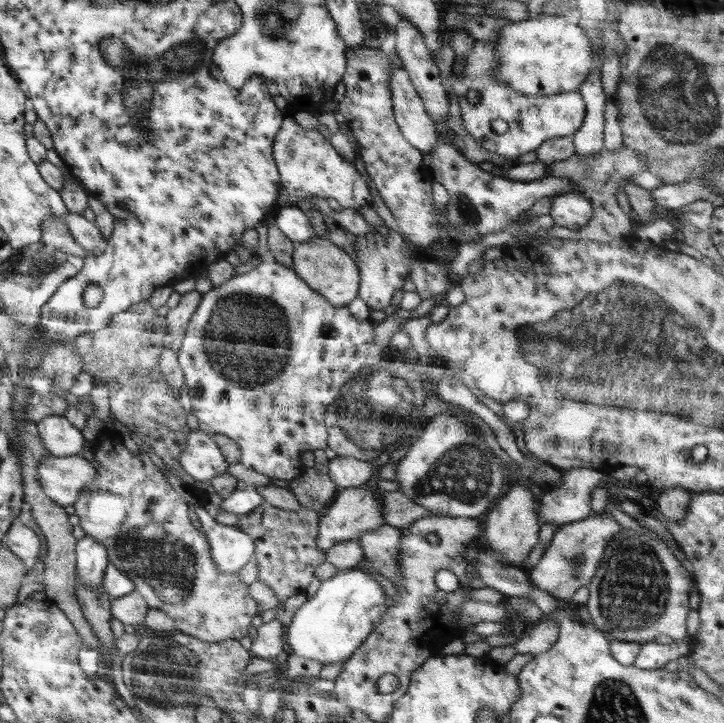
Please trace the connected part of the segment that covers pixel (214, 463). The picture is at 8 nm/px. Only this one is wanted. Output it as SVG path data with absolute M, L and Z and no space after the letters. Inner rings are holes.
M188 442L186 454L179 457L183 469L192 475L192 478L201 481L210 481L214 476L227 472L229 463L224 459L220 449L211 442Z

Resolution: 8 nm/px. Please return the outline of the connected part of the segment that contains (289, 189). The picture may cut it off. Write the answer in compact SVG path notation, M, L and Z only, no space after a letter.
M292 113L287 114L273 143L273 157L279 172L282 190L278 200L288 200L290 205L309 201L310 196L320 196L324 200L333 198L343 209L356 210L374 208L373 197L368 184L352 162L344 160L319 131L300 127Z

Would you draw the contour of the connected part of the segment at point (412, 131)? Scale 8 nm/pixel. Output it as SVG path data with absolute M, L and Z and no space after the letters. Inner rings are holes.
M394 70L390 79L394 117L402 137L422 154L429 153L441 141L439 126L426 113L406 70Z

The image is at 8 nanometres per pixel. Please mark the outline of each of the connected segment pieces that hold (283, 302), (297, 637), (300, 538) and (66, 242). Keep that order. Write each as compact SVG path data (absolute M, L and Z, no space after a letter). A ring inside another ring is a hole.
M270 250L264 254L261 263L244 274L239 274L227 280L220 286L213 287L210 292L202 295L199 307L187 324L187 331L181 339L180 351L177 359L184 372L184 391L192 397L192 412L198 418L200 434L225 434L240 446L242 466L265 474L272 479L288 480L298 478L307 469L301 461L300 455L316 449L328 447L328 433L325 425L325 412L328 405L337 401L339 392L348 381L357 376L367 366L366 359L372 347L375 323L371 320L354 318L347 307L335 307L324 296L309 287L293 269L276 262Z
M360 566L353 570L338 571L336 576L322 582L322 586L313 598L308 598L306 603L294 614L290 626L285 629L287 652L294 653L302 658L310 658L325 664L342 662L352 656L352 653L360 648L364 639L374 631L374 627L380 623L384 613L388 611L387 598L382 586L376 582L373 576L366 575Z
M262 501L260 506L239 517L236 527L254 539L254 560L258 568L258 581L269 586L280 602L306 591L314 580L317 566L325 562L325 552L316 546L319 533L318 513L310 508L282 510Z
M50 217L43 222L42 244L51 245L54 249L73 254L85 259L92 252L82 248L71 235L67 224L62 219Z

